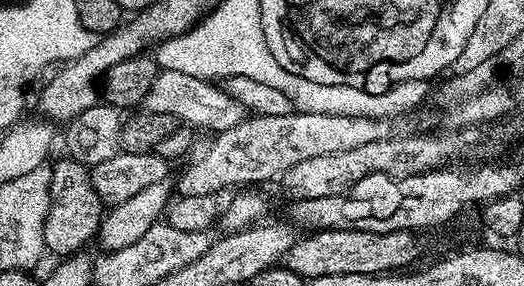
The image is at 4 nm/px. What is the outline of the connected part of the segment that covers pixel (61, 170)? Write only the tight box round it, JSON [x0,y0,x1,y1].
[44,159,106,259]

